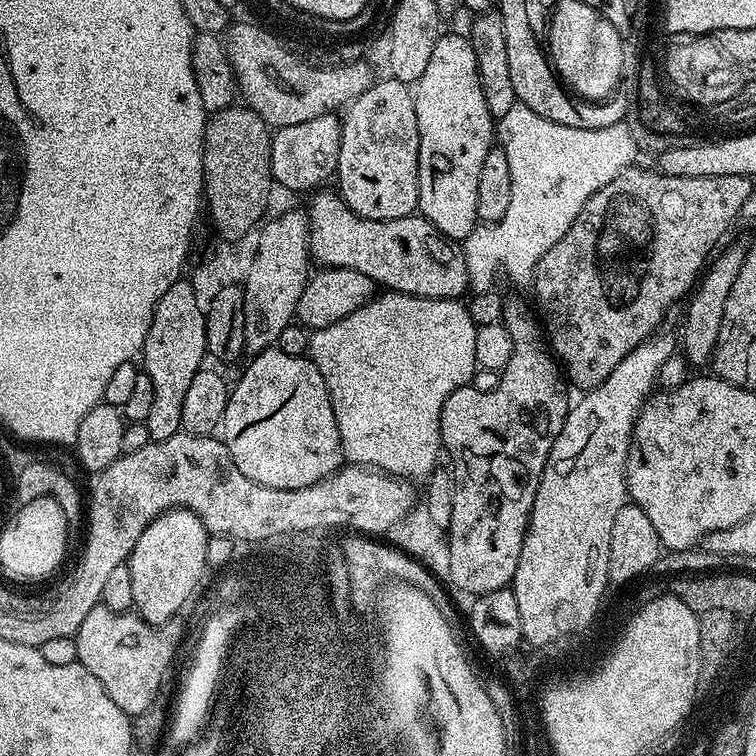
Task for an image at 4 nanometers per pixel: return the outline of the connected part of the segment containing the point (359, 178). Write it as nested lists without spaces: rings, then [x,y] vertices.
[[[393,78],[377,79],[347,105],[340,125],[340,153],[335,183],[340,196],[365,220],[393,220],[413,215],[420,203],[420,135],[413,89]]]

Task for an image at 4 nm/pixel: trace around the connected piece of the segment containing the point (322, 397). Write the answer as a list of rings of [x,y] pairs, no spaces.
[[[275,346],[247,362],[240,381],[231,385],[222,421],[222,439],[230,458],[234,458],[234,466],[238,466],[246,478],[267,488],[282,490],[305,488],[332,475],[342,464],[340,435],[328,387],[315,362],[308,356],[286,354]]]

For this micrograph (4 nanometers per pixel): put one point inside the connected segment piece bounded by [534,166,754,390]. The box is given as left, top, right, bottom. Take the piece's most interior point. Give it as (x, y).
(639, 245)

